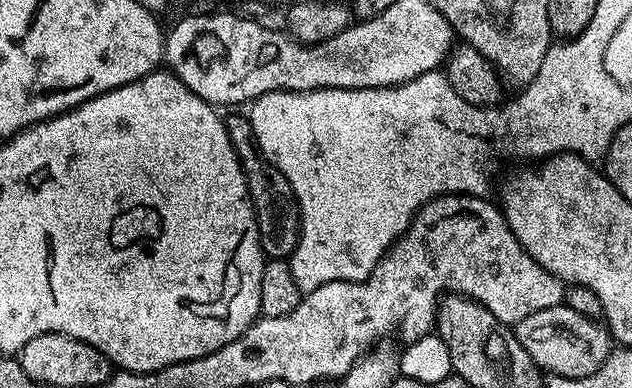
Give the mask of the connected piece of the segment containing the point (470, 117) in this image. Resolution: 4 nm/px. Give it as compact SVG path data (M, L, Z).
M441 71L424 73L415 79L404 81L401 85L388 85L382 89L313 89L309 93L292 93L286 89L280 89L274 93L268 93L267 95L257 98L256 101L248 106L247 116L253 128L257 145L261 148L261 156L264 157L266 161L270 161L273 165L276 165L277 170L287 179L287 183L291 183L291 191L295 191L297 206L301 209L301 233L297 237L297 246L287 260L291 269L291 275L295 277L295 283L301 288L302 294L315 291L315 287L319 287L323 283L331 283L332 281L365 281L371 275L371 271L379 263L379 259L382 255L389 250L389 246L405 232L405 229L409 225L409 222L412 221L414 215L421 210L421 206L427 204L431 199L441 196L442 193L467 193L470 197L486 196L486 193L481 190L481 177L477 177L477 165L479 165L479 161L481 161L481 145L479 145L479 141L477 141L477 129L481 127L481 108L482 106L467 103L467 99L455 95L455 91L450 87L444 72Z

